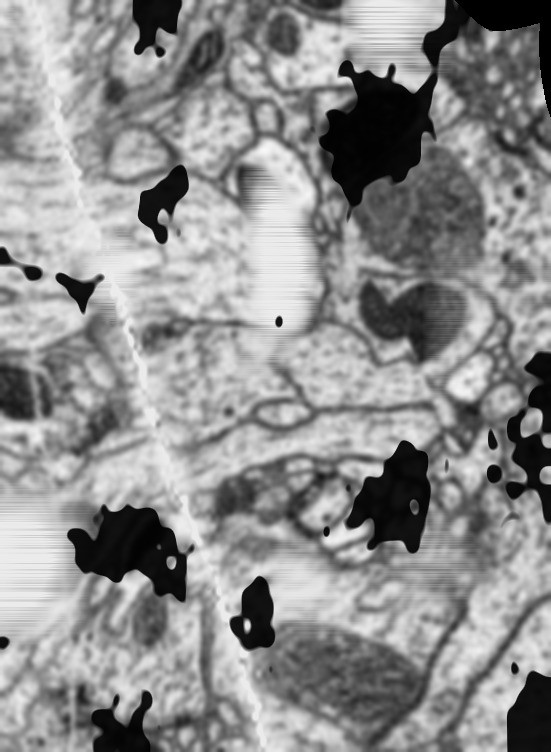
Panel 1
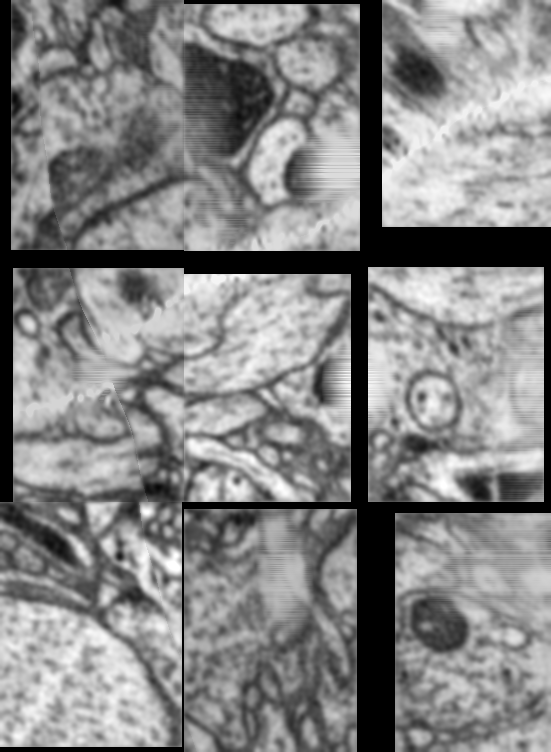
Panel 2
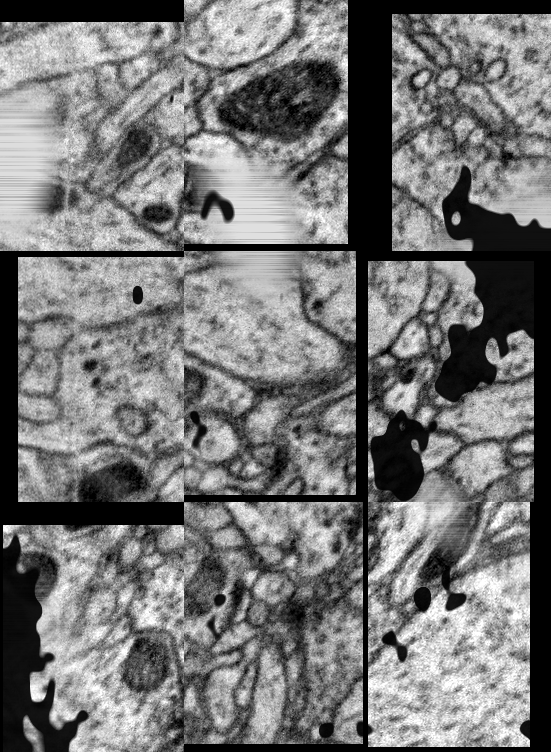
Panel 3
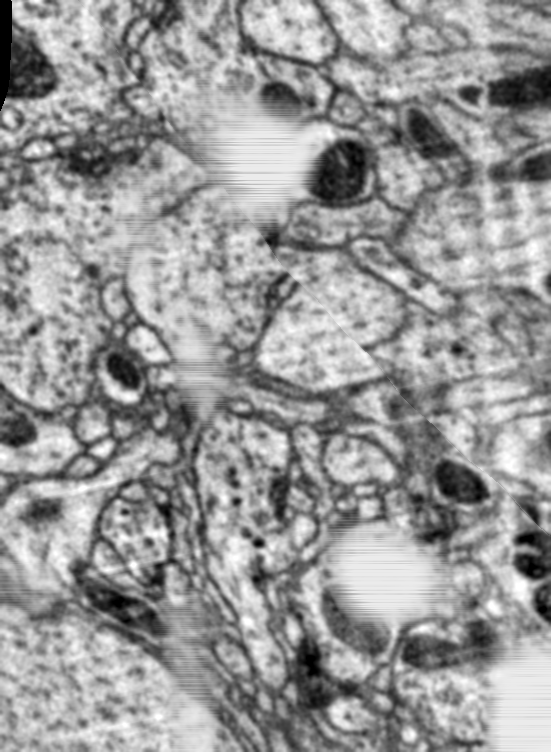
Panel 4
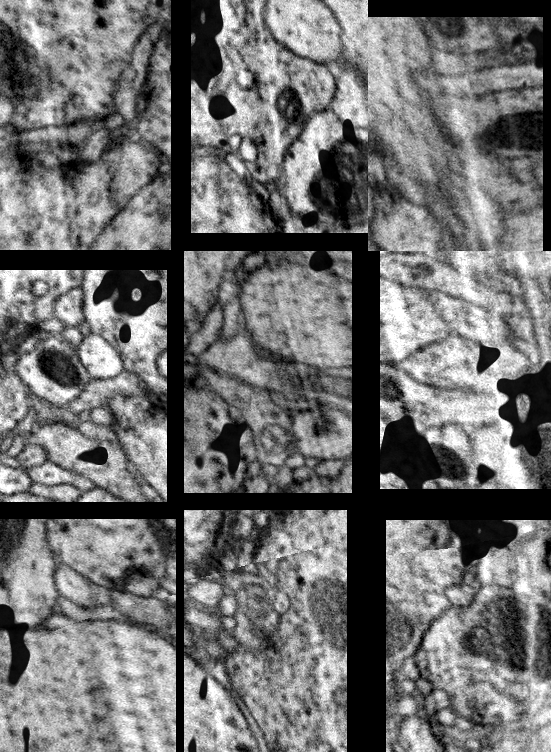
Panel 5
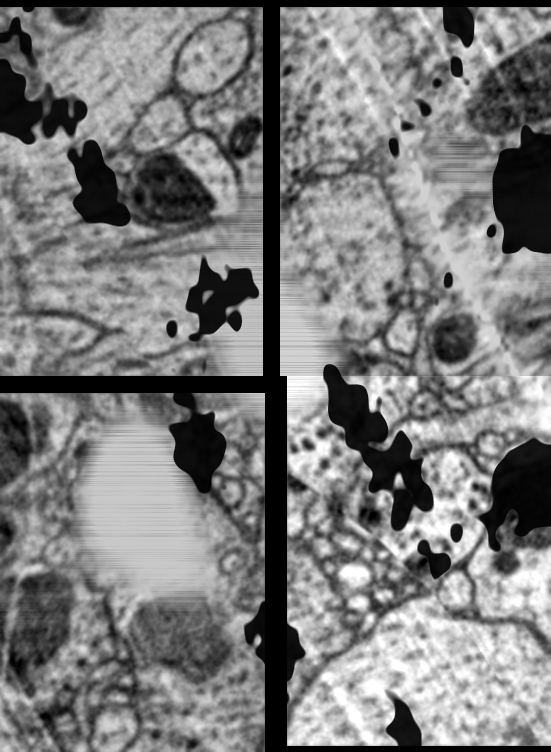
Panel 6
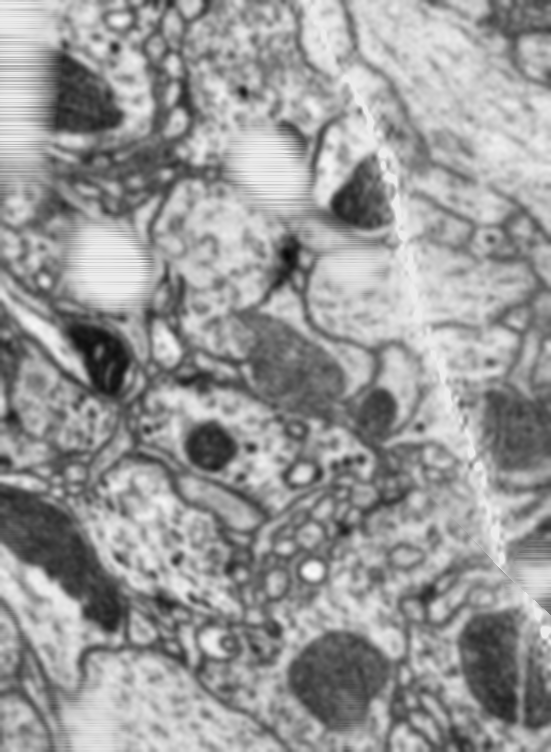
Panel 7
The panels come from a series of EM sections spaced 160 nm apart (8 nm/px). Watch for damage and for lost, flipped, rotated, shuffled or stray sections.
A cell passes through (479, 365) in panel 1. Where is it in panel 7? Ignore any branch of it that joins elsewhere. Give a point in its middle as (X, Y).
(165, 346)

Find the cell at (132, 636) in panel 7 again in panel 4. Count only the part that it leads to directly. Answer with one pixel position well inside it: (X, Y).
(104, 559)

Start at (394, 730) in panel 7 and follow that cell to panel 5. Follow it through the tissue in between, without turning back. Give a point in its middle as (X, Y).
(425, 751)

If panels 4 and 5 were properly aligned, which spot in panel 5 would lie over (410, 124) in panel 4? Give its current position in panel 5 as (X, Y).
(390, 165)

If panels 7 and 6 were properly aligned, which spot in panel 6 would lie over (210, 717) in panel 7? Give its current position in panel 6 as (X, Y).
(367, 653)

